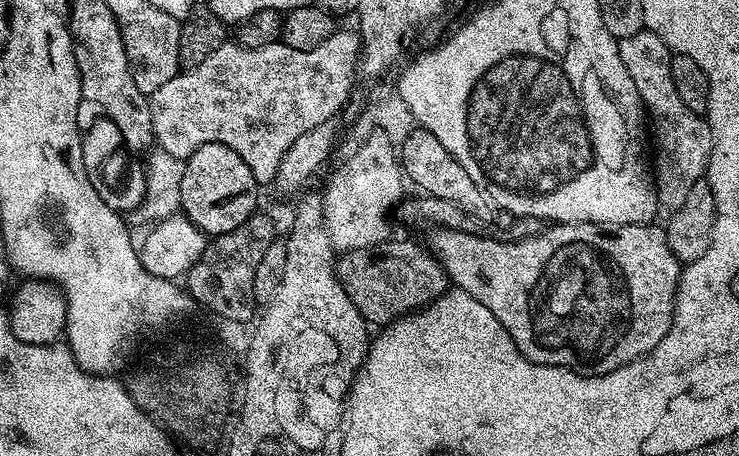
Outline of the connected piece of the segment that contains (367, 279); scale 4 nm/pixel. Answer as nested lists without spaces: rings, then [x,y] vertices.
[[[389,238],[373,248],[345,252],[336,260],[336,277],[342,282],[350,302],[358,306],[372,326],[387,326],[402,316],[419,312],[450,287],[443,266],[423,243],[396,239]]]

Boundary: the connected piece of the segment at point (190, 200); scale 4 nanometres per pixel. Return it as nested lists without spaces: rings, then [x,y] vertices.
[[[210,142],[206,146],[198,146],[194,154],[184,160],[184,173],[182,174],[182,202],[180,203],[183,215],[188,216],[204,232],[208,238],[215,238],[242,226],[257,211],[256,203],[260,200],[261,185],[257,184],[250,166],[242,162],[242,158],[230,146]]]

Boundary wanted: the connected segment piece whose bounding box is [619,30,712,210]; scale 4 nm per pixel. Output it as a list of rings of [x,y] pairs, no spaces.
[[[639,32],[619,41],[619,45],[622,66],[626,66],[630,78],[634,78],[634,86],[650,121],[651,139],[652,136],[656,139],[656,148],[660,151],[656,164],[654,160],[656,197],[660,200],[661,209],[674,210],[686,202],[690,189],[705,179],[712,153],[712,129],[701,113],[690,110],[690,106],[682,102],[674,86],[674,74],[670,74],[673,49],[668,48],[656,32]]]

